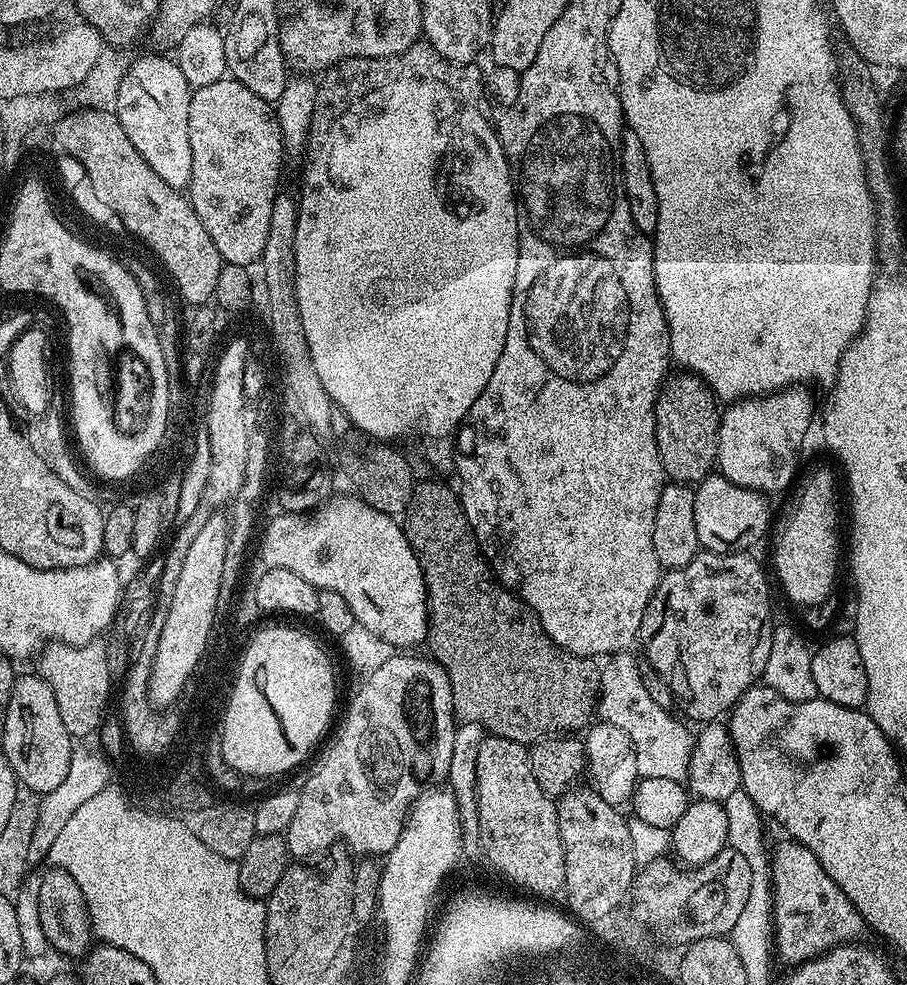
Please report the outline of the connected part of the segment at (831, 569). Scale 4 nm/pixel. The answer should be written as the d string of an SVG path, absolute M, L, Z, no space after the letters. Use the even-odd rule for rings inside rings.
M820 468L817 472L808 472L799 477L798 483L791 489L792 497L788 500L788 505L784 508L784 517L780 520L780 529L776 532L776 576L780 579L780 584L784 587L784 592L799 606L819 605L823 603L828 596L833 595L836 584L836 571L840 568L840 512L836 509L836 480L827 472Z

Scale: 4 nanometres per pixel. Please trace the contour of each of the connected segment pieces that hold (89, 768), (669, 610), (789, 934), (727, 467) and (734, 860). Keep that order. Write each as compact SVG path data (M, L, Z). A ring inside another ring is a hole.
M75 749L71 756L70 769L67 771L65 781L57 787L57 789L45 793L37 803L35 811L35 819L33 826L33 834L28 844L26 855L27 867L33 868L44 862L48 857L48 852L52 848L54 841L58 838L62 824L78 810L83 803L94 798L94 795L100 793L111 783L110 766L107 760L98 752L90 752L88 750L80 751Z
M703 550L696 553L696 557L686 566L665 571L660 578L660 584L656 588L656 593L648 604L649 613L644 617L643 635L648 635L648 656L647 663L651 664L661 676L667 680L672 687L672 694L675 703L680 704L680 708L692 720L699 722L715 721L723 717L722 714L731 713L732 707L742 698L742 694L747 688L753 687L763 677L766 670L767 658L770 655L772 631L774 620L772 620L772 596L768 593L768 580L764 577L764 568L755 560L748 556L747 551L742 552L705 552Z
M795 842L780 844L771 853L772 922L774 952L788 966L799 966L805 960L815 960L840 944L851 944L861 939L866 925L850 898L822 870L818 858Z
M793 386L782 388L778 392L769 392L766 396L750 396L729 403L720 417L720 437L716 455L719 475L738 486L765 494L780 492L783 488L791 489L798 476L796 463L800 460L800 447L808 436L808 427L812 424L812 411L816 408L808 390L804 386Z
M731 847L724 848L710 862L695 866L681 866L666 859L650 861L637 871L631 893L639 899L640 911L648 915L657 931L682 946L694 938L727 937L749 897L752 876L749 863Z

